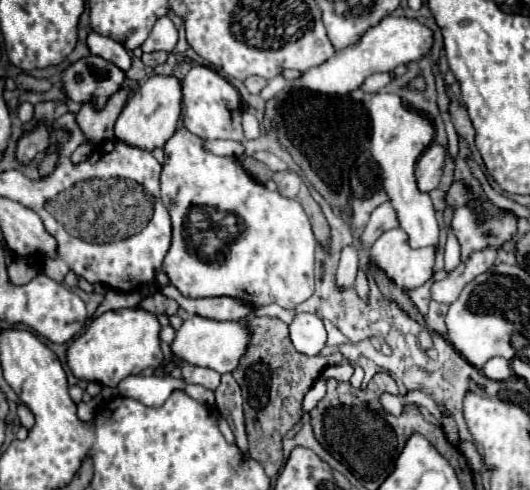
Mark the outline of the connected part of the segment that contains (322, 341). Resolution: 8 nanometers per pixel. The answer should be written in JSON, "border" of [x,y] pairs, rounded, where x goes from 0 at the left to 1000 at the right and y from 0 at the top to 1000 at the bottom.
{"border":[[[558,641],[547,661],[547,690],[562,718],[577,727],[596,727],[615,706],[615,669],[596,641]]]}

